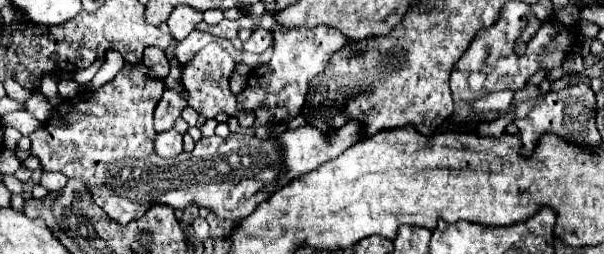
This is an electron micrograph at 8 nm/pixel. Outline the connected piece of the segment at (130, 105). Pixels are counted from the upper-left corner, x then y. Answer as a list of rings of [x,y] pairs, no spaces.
[[[124,65],[124,69],[112,81],[100,87],[100,91],[80,91],[80,95],[72,99],[62,99],[52,109],[46,125],[30,135],[32,141],[30,153],[40,159],[42,171],[60,171],[66,177],[84,181],[88,185],[88,191],[92,193],[94,203],[120,225],[126,225],[132,219],[140,219],[152,205],[168,205],[172,209],[186,209],[188,205],[198,205],[212,211],[218,219],[234,221],[240,217],[248,217],[268,197],[260,189],[276,179],[282,161],[288,167],[288,173],[286,177],[280,179],[278,187],[338,157],[350,145],[362,139],[360,127],[356,127],[356,123],[344,125],[332,137],[324,137],[316,127],[308,125],[282,133],[284,155],[280,155],[278,147],[272,141],[232,133],[226,139],[220,139],[216,135],[202,137],[192,153],[182,153],[176,159],[162,159],[154,151],[154,125],[152,125],[152,115],[156,109],[156,101],[160,101],[160,93],[164,93],[162,79],[152,77],[148,69],[144,69],[144,65]]]

